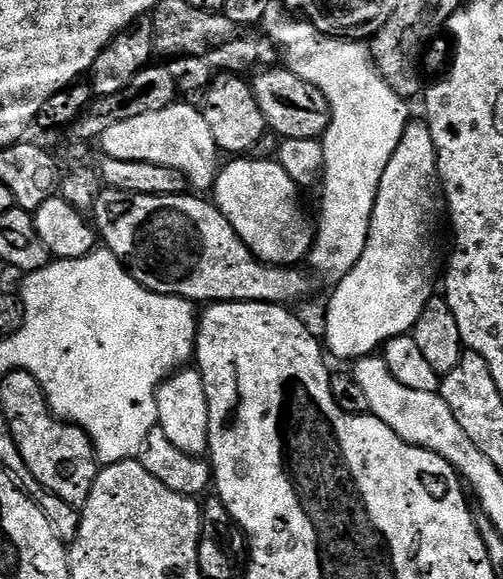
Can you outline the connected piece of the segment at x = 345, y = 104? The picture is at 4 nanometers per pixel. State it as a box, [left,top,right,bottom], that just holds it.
[268,18,408,282]

